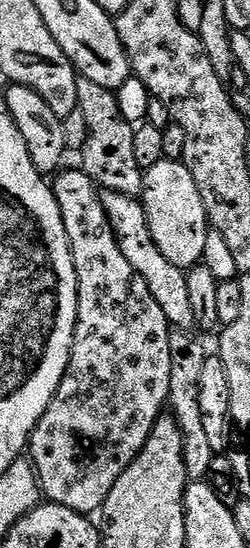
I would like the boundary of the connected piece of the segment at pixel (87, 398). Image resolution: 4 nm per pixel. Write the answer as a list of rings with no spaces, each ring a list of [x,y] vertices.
[[[82,168],[66,169],[54,178],[53,188],[61,207],[77,275],[77,323],[71,361],[45,415],[41,415],[31,433],[29,460],[39,477],[40,494],[50,504],[69,507],[69,511],[84,515],[95,515],[102,510],[113,483],[121,479],[121,471],[125,471],[141,447],[145,447],[155,420],[168,404],[172,326],[167,324],[165,311],[161,311],[157,299],[153,299],[153,291],[149,291],[145,279],[141,279],[141,275],[133,271],[133,263],[125,259],[93,178]]]

